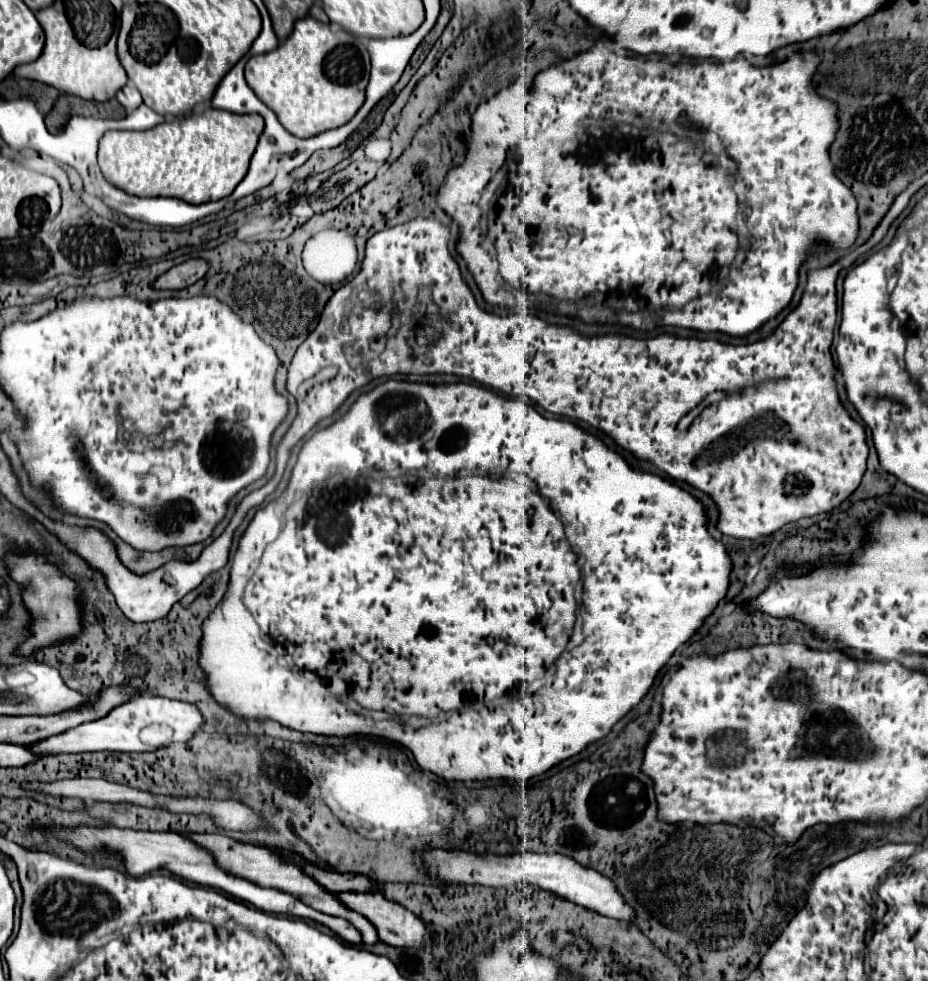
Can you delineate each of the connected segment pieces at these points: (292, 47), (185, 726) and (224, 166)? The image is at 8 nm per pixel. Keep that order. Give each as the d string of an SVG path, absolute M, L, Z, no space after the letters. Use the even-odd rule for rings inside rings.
M312 17L298 19L290 37L270 53L254 55L246 63L246 83L280 119L280 123L296 137L314 137L328 129L348 123L364 103L364 89L370 77L370 57L366 47L346 31L332 33L326 23Z
M136 697L116 707L116 711L110 711L104 719L86 723L84 727L74 727L64 735L54 735L52 739L40 741L32 747L36 747L36 751L48 751L50 755L82 751L158 751L170 743L192 741L204 725L206 719L194 703L168 697Z
M204 109L202 113L176 117L172 123L156 125L148 131L106 131L98 147L98 165L104 177L118 189L138 197L178 197L186 203L218 201L228 197L244 179L250 157L262 135L264 119L260 115L236 115L220 109Z

